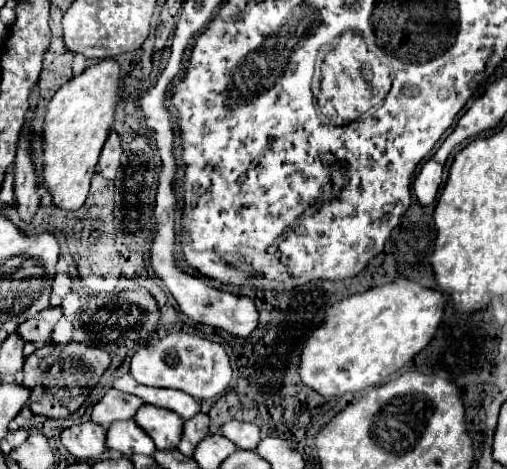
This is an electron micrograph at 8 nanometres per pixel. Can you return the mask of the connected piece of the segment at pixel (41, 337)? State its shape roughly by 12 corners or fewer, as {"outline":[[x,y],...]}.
{"outline":[[48,307],[18,327],[24,341],[44,343],[62,317],[62,307]]}

